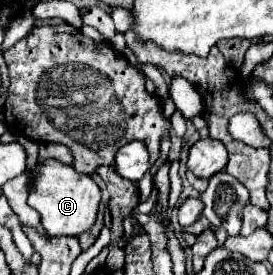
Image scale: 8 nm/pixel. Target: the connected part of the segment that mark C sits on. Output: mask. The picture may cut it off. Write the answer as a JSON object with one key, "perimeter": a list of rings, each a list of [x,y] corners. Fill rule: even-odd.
{"perimeter":[[[45,160],[33,174],[33,188],[27,202],[41,214],[49,236],[79,236],[89,232],[97,220],[101,190],[89,174],[79,174],[73,166],[57,164],[57,160]]]}

